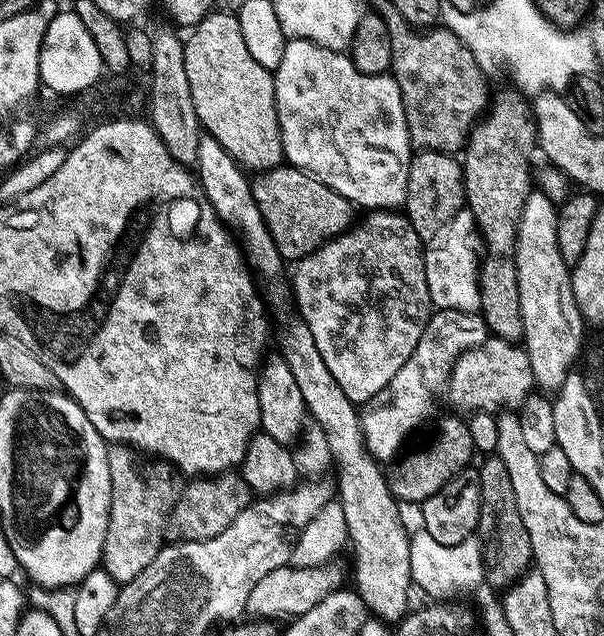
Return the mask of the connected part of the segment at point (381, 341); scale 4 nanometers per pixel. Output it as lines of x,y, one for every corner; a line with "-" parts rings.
375,209
364,215
367,216
360,223
358,220
343,234
336,235
335,238
322,243
311,255
306,255
294,264
295,303
299,306
296,307
297,314
305,321
305,325
309,325
309,333
313,333
313,341
317,344
317,353
321,353
321,361
325,361
329,373
333,373
333,381
337,381
337,385
345,389
345,397
349,397
349,401
356,405
364,405
370,401
375,393
379,393
389,381
393,380
393,376
401,369
401,365
405,365
405,361
409,360
409,355
416,348
422,331
426,327
428,316
433,311
429,289
426,287
425,265
423,264
425,243
407,220
406,214
396,213
391,209

